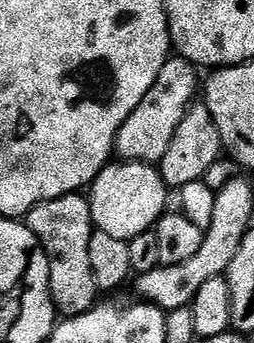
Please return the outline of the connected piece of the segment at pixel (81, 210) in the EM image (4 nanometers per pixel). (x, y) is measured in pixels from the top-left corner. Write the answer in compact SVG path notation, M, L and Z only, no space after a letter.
M75 193L56 197L52 201L44 201L36 205L24 217L24 222L30 232L40 241L50 266L50 296L54 302L54 310L59 316L83 315L88 313L100 299L96 285L96 277L92 273L92 260L88 258L88 241L94 236L95 225L90 212L90 201L85 194Z

